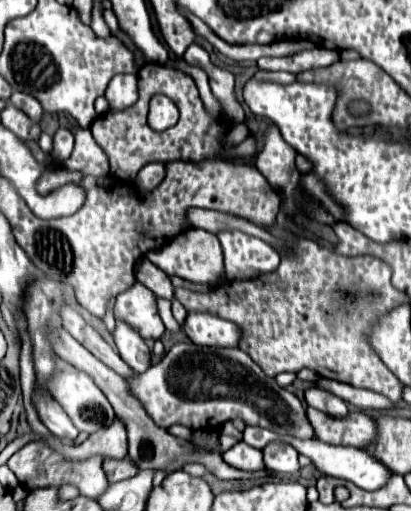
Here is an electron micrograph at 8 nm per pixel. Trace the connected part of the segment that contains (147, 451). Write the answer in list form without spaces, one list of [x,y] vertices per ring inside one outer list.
[[[58,331],[58,343],[54,343],[54,351],[58,357],[62,357],[64,361],[72,363],[74,367],[78,367],[80,371],[88,373],[94,383],[104,391],[104,395],[108,397],[110,405],[114,407],[118,419],[122,419],[126,431],[128,431],[128,455],[130,459],[134,461],[134,465],[138,469],[150,469],[150,467],[156,467],[156,469],[164,469],[168,473],[176,471],[176,469],[182,469],[184,463],[202,463],[206,467],[210,467],[210,473],[214,473],[216,477],[220,479],[250,479],[250,477],[264,477],[264,475],[270,475],[268,469],[264,471],[258,471],[258,473],[244,473],[244,471],[238,471],[234,467],[228,467],[222,459],[222,455],[206,455],[206,451],[202,451],[202,455],[194,455],[194,451],[190,451],[190,445],[186,443],[186,439],[180,439],[180,437],[174,437],[168,433],[168,429],[162,429],[158,427],[152,417],[146,413],[144,405],[140,403],[140,399],[130,391],[130,385],[126,379],[122,379],[116,371],[112,371],[110,367],[106,367],[100,359],[96,359],[90,351],[86,351],[68,331]]]

